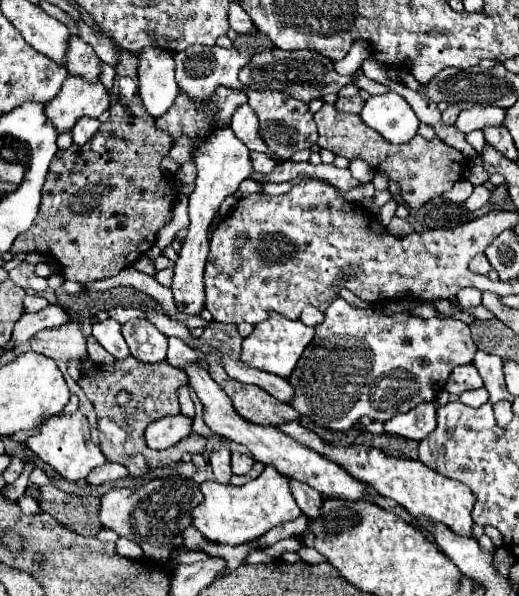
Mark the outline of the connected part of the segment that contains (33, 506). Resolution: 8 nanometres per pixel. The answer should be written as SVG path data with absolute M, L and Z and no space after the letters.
M28 492L18 498L18 506L24 510L24 514L38 514L38 512L42 512L38 502L32 496L28 496Z

